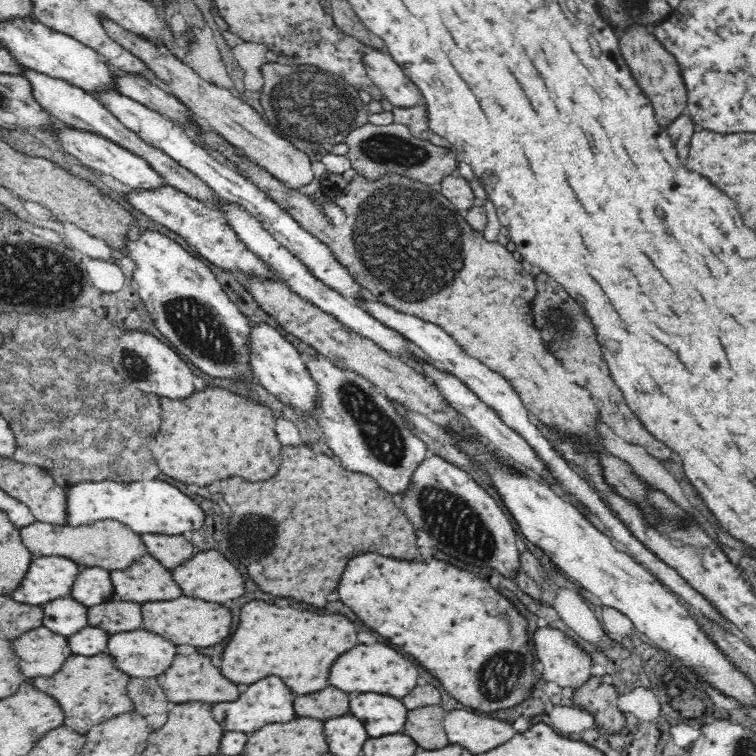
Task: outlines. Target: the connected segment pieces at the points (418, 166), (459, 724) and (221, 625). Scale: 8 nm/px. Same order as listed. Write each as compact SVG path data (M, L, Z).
M364 123L346 135L345 143L348 145L347 157L350 159L352 169L366 179L377 179L386 174L400 174L422 181L427 185L438 185L447 175L457 173L458 161L453 149L436 146L430 141L415 137L406 125L390 123L386 126Z
M452 710L444 716L444 728L452 744L468 748L472 754L480 754L508 742L516 732L508 722L472 714L466 710Z
M180 596L172 602L146 602L142 606L142 614L144 614L146 630L170 638L176 646L190 644L190 646L206 648L222 642L232 632L232 614L228 608L188 596Z

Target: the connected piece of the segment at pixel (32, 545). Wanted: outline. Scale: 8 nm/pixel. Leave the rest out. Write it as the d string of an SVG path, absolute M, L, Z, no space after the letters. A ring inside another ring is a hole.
M114 520L94 522L90 526L70 526L68 524L66 526L56 526L56 524L48 524L47 522L34 522L26 528L22 528L20 532L22 532L24 544L28 546L28 550L34 556L54 554L54 556L70 558L76 564L100 566L100 568L106 568L106 570L124 570L126 566L138 562L138 558L142 554L146 554L146 546L142 544L140 536L134 534L122 522L114 522Z

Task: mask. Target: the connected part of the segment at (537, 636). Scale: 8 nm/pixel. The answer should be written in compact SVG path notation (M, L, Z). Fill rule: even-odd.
M544 627L534 632L535 658L543 668L541 678L547 682L556 682L560 688L580 688L593 676L591 666L594 663L589 654L559 629Z

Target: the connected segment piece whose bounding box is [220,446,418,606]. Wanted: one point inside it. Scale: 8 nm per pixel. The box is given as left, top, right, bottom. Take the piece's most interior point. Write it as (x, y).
(294, 533)

